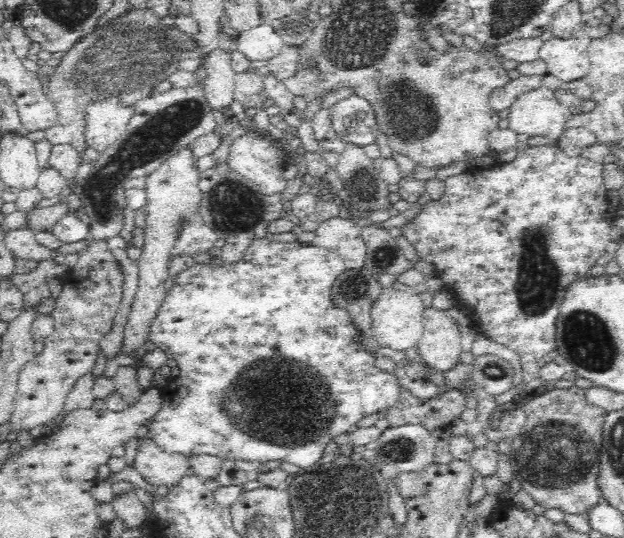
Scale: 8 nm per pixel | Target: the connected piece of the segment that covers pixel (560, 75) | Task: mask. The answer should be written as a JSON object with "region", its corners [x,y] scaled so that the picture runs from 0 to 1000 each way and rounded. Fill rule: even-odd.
{"region":[[[886,67],[875,76],[864,95],[865,110],[877,121],[877,136],[889,139],[904,158],[910,151],[921,151],[941,143],[947,132],[947,100],[944,100],[949,72],[921,72],[921,69],[894,71]]]}

